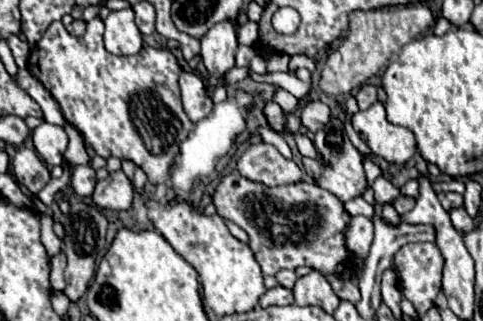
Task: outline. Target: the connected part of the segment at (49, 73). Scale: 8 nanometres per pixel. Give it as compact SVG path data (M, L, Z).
M96 17L87 23L83 37L73 37L66 35L61 21L53 22L29 55L29 71L45 85L45 89L59 103L67 123L71 123L83 135L85 145L91 145L97 155L105 159L111 155L119 159L131 159L147 173L149 183L169 183L169 171L175 163L175 157L179 155L179 143L193 129L193 123L183 111L179 95L179 75L183 67L171 51L161 51L153 47L141 49L137 55L129 57L113 55L103 47L104 29L103 21Z

